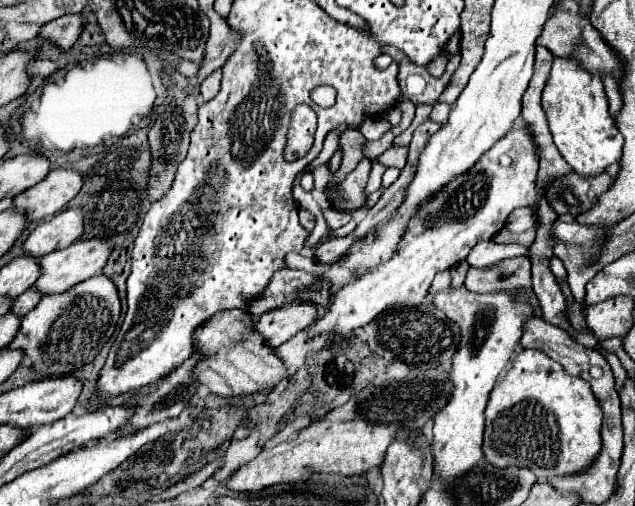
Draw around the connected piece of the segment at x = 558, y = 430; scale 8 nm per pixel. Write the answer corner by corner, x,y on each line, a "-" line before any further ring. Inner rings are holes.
525,349
515,357
513,369
499,379
487,403
487,425
483,439
483,453
495,467
529,467
537,479
553,479
583,473
593,465
601,453
603,439
603,411
585,379
569,375
557,361
535,349

